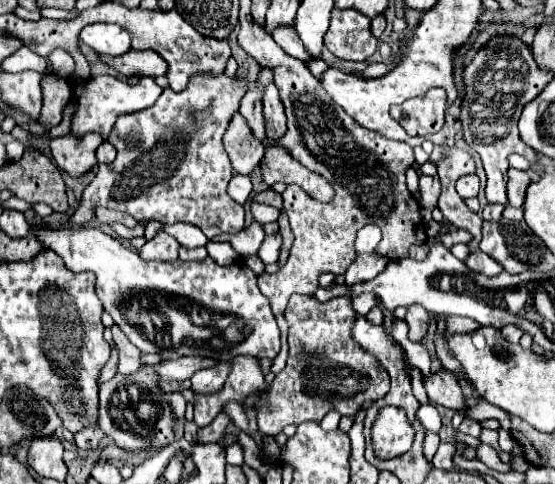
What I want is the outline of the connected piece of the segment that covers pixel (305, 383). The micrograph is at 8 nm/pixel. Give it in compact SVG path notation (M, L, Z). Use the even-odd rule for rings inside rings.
M313 295L291 297L285 309L285 319L289 323L287 367L273 379L267 397L263 395L257 401L257 425L263 435L275 437L289 423L321 421L325 413L333 409L341 415L355 415L365 401L385 397L389 391L387 371L351 339L355 315L349 297L335 297L327 303L319 303ZM315 361L317 367L313 367Z

